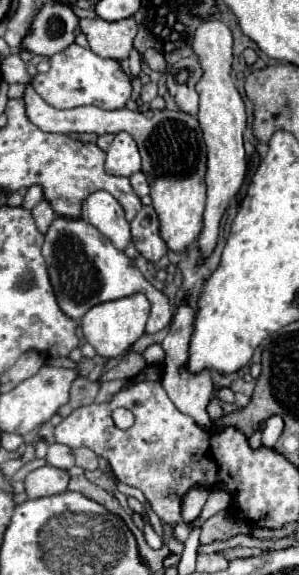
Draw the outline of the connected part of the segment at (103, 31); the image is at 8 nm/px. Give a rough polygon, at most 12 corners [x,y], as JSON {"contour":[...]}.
{"contour":[[135,18],[81,20],[89,48],[125,60],[137,34]]}

